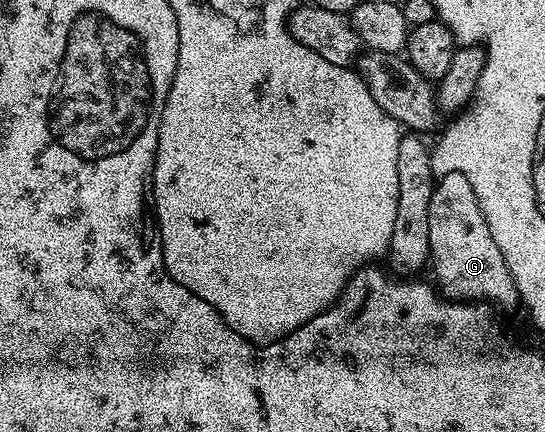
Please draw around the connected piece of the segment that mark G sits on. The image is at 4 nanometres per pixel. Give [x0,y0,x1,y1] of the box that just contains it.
[428,172,518,306]

